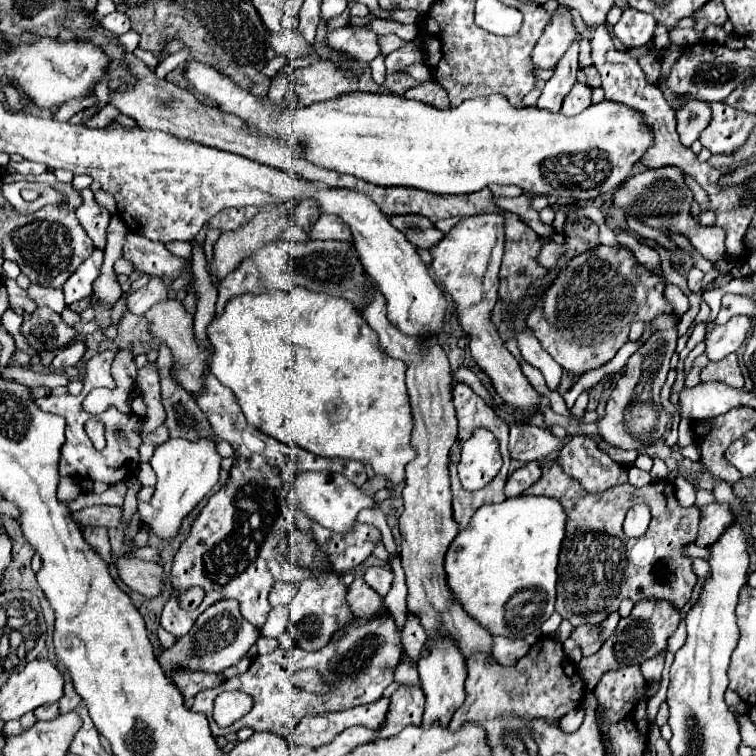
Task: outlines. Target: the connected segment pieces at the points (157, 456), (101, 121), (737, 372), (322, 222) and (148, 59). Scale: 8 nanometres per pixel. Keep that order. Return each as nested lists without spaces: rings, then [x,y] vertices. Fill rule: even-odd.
[[[169,439],[165,445],[159,445],[153,453],[151,467],[157,475],[155,493],[149,503],[138,502],[139,519],[151,529],[159,539],[171,541],[177,537],[183,519],[205,499],[219,479],[221,457],[217,453],[215,441],[185,441]]]
[[[105,105],[105,107],[103,107],[93,119],[89,119],[85,125],[87,125],[87,127],[105,127],[105,125],[111,125],[117,115],[119,115],[119,111],[117,111],[113,105]]]
[[[727,355],[725,361],[707,365],[701,371],[701,381],[719,381],[729,387],[743,387],[743,375],[735,355]]]
[[[321,215],[321,219],[315,223],[315,227],[311,231],[311,239],[347,241],[349,239],[349,225],[337,215]]]
[[[137,47],[133,53],[137,58],[141,59],[145,63],[150,71],[155,71],[158,66],[158,61],[150,51],[145,51]]]

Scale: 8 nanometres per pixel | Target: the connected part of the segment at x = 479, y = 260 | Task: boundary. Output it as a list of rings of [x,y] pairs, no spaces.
[[[501,213],[491,215],[471,215],[457,223],[445,239],[431,249],[433,255],[433,273],[443,283],[445,291],[453,297],[457,307],[459,321],[463,329],[469,333],[469,349],[475,363],[481,371],[491,379],[493,389],[499,393],[503,403],[511,407],[513,421],[525,423],[525,417],[531,417],[539,411],[541,395],[531,387],[527,377],[523,375],[519,361],[505,349],[503,339],[499,337],[495,325],[491,323],[491,311],[497,303],[499,289],[499,265],[505,251],[505,219]]]

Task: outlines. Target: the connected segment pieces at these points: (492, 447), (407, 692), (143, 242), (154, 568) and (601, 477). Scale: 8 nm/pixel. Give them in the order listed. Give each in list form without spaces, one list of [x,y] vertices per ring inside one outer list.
[[[485,427],[475,429],[461,451],[461,461],[457,467],[461,485],[467,491],[485,487],[493,479],[493,475],[499,473],[501,463],[503,459],[495,435],[489,433],[489,429]]]
[[[399,687],[391,695],[389,711],[377,735],[385,739],[385,737],[397,735],[407,725],[421,725],[423,703],[425,703],[425,697],[421,687]]]
[[[129,231],[123,245],[123,257],[133,263],[137,271],[149,273],[149,275],[169,275],[179,277],[185,273],[185,265],[189,259],[175,257],[165,249],[163,243],[149,241],[135,231]]]
[[[117,557],[117,569],[121,581],[131,589],[141,593],[147,599],[159,597],[165,589],[163,585],[163,567],[157,563],[147,563],[137,557]]]
[[[585,435],[573,437],[563,447],[563,451],[557,455],[557,461],[563,465],[563,471],[567,475],[571,475],[573,479],[577,479],[587,491],[601,493],[601,491],[605,491],[609,487],[615,487],[615,485],[621,485],[621,483],[627,481],[627,471],[619,463],[615,463],[605,451],[601,451],[595,439],[585,437]]]

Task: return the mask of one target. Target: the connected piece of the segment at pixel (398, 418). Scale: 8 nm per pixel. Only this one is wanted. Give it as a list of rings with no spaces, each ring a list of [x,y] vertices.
[[[295,287],[289,293],[285,293],[285,291],[267,291],[261,295],[243,293],[243,295],[233,297],[225,305],[225,311],[221,315],[213,317],[213,321],[207,327],[207,343],[213,349],[211,351],[211,363],[209,363],[211,373],[225,387],[229,387],[233,391],[233,395],[235,395],[241,411],[245,413],[245,419],[249,425],[253,425],[255,429],[259,429],[265,435],[271,435],[273,439],[297,445],[297,447],[311,451],[319,457],[343,457],[343,459],[355,459],[355,461],[371,463],[373,471],[377,471],[377,475],[385,477],[393,485],[397,485],[405,479],[405,465],[415,457],[415,451],[409,443],[413,419],[411,419],[411,405],[407,401],[409,395],[407,395],[407,387],[405,387],[405,363],[389,359],[385,353],[381,353],[375,331],[367,325],[363,315],[347,299],[339,299],[339,297],[325,295],[325,293],[313,293],[313,291],[303,289],[303,287]]]

